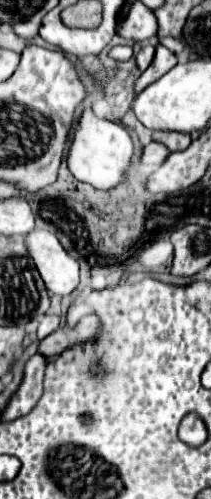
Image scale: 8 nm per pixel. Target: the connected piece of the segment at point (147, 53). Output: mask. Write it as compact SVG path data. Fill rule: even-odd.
M150 45L142 47L142 49L140 49L140 51L134 55L134 59L136 59L136 65L140 67L140 71L144 71L144 69L150 65L152 57L154 57L154 47L150 47Z

